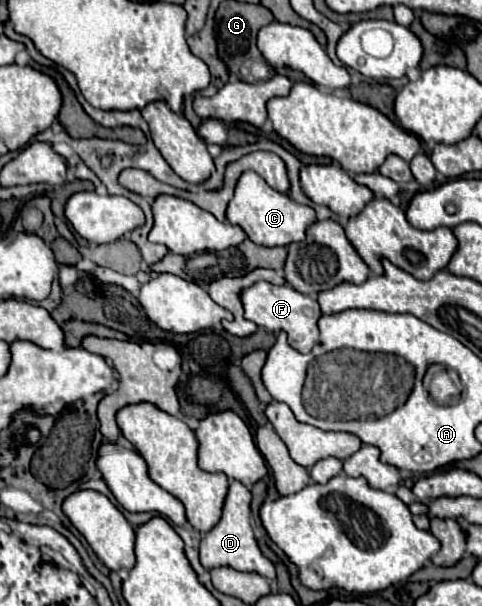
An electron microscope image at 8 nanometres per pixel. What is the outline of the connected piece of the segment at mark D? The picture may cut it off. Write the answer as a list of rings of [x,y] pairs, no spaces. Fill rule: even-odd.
[[[233,480],[229,484],[229,494],[225,498],[221,520],[201,540],[201,564],[207,570],[217,568],[217,566],[231,566],[231,568],[241,570],[241,572],[253,572],[253,574],[261,574],[269,580],[275,580],[275,566],[263,556],[261,548],[255,540],[255,534],[251,528],[249,504],[251,504],[251,492],[241,482]]]

